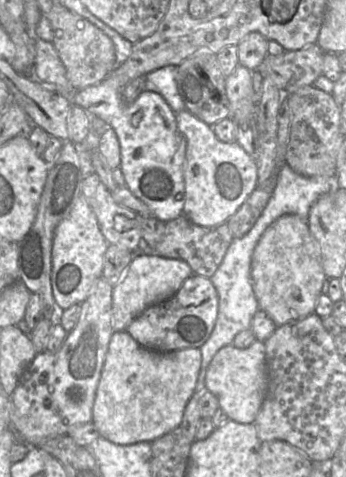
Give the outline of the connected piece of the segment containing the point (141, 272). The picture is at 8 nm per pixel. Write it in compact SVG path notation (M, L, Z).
M144 253L134 254L120 281L113 285L111 320L113 330L126 330L133 319L147 307L173 296L192 274L192 269L183 260Z

